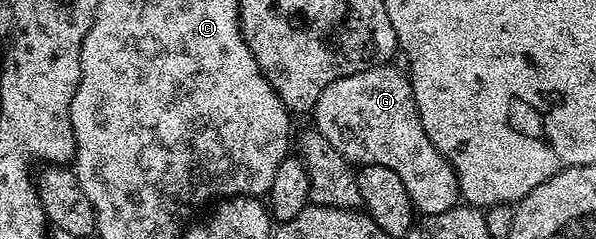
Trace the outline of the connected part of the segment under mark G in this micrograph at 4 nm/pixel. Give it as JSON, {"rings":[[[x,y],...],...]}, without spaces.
{"rings":[[[386,64],[343,76],[323,88],[323,96],[319,96],[311,114],[317,117],[315,128],[329,141],[331,148],[335,148],[335,152],[339,152],[346,160],[361,166],[383,164],[383,168],[391,168],[391,172],[398,174],[399,180],[403,180],[403,188],[407,188],[407,196],[411,196],[414,211],[422,215],[438,214],[458,205],[457,174],[452,164],[441,155],[439,148],[431,144],[427,132],[423,132],[413,85],[404,69],[396,70],[393,64]]]}

